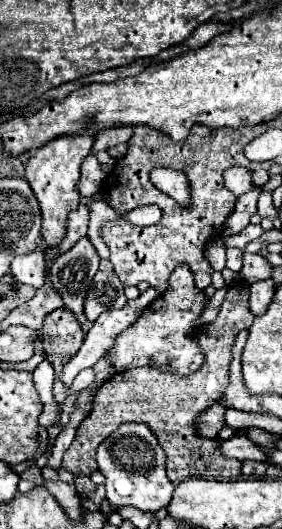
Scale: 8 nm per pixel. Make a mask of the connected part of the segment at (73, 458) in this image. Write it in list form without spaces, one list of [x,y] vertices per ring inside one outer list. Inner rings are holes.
[[[243,281],[233,283],[227,289],[227,297],[219,309],[219,315],[213,323],[201,327],[195,335],[201,349],[205,349],[205,361],[201,369],[195,373],[181,377],[181,375],[161,375],[157,385],[157,367],[137,367],[125,373],[115,373],[109,381],[105,381],[93,399],[91,413],[81,421],[77,435],[71,447],[63,455],[63,469],[71,471],[73,475],[89,477],[97,471],[95,451],[97,447],[121,425],[121,423],[145,423],[153,429],[159,445],[167,455],[167,477],[173,483],[187,481],[191,477],[201,479],[215,479],[215,481],[235,481],[241,477],[241,461],[227,459],[219,451],[217,439],[207,439],[197,433],[197,417],[217,403],[225,387],[229,383],[229,361],[231,361],[231,347],[235,337],[241,329],[249,329],[253,323],[253,313],[249,311],[249,285]],[[199,459],[207,459],[205,469],[201,467]]]

